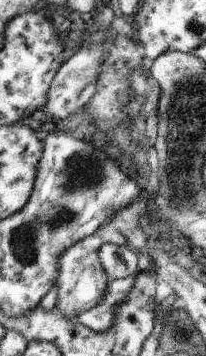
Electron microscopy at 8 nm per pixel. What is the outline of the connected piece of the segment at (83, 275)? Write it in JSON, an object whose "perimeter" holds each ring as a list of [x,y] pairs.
{"perimeter":[[[107,223],[94,236],[87,237],[85,241],[81,241],[79,245],[71,247],[63,257],[62,276],[59,277],[59,303],[58,307],[65,313],[65,317],[76,319],[79,313],[93,309],[95,305],[103,301],[106,296],[106,291],[109,288],[110,279],[107,277],[107,272],[101,265],[99,259],[99,250],[102,245],[107,243],[118,246],[127,246],[128,238],[122,233],[119,225],[115,223]]]}

